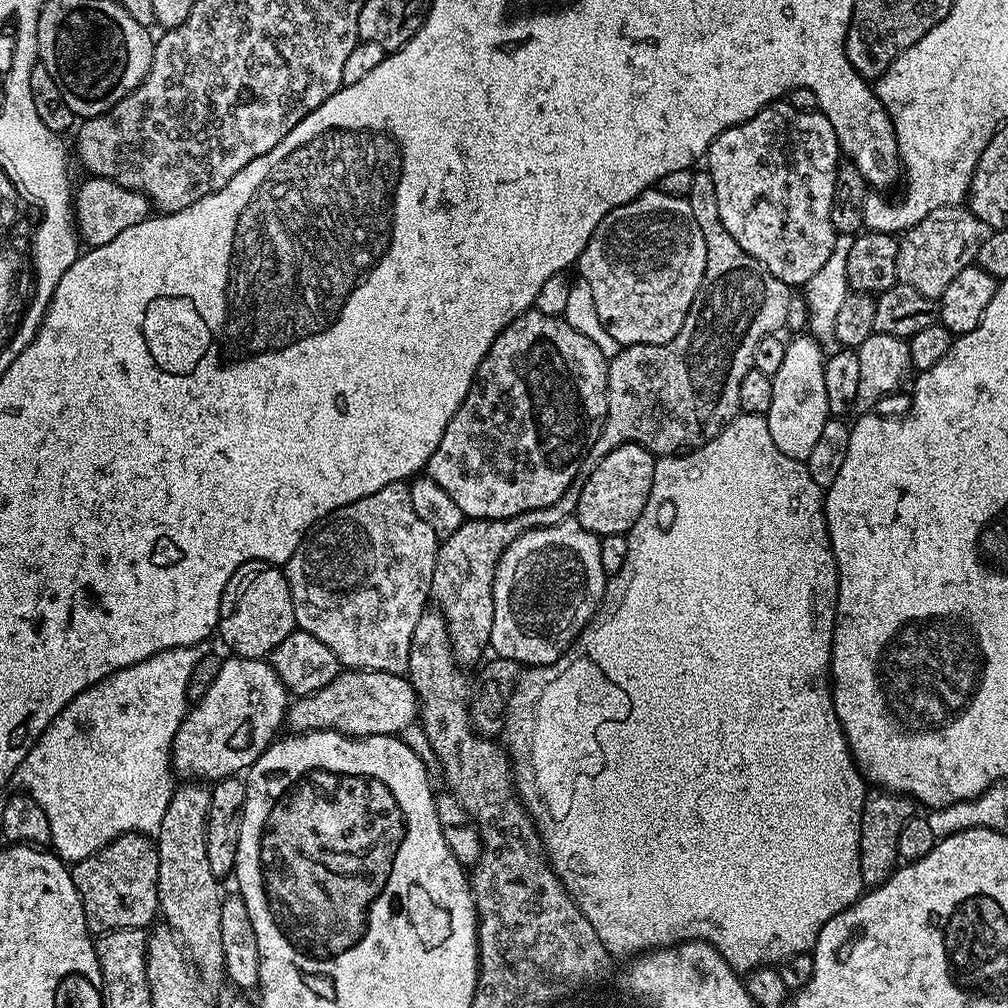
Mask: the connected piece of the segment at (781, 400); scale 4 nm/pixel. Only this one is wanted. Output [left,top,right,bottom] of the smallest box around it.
[766,334,830,462]

